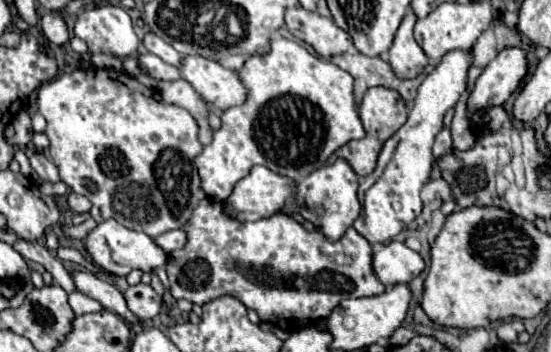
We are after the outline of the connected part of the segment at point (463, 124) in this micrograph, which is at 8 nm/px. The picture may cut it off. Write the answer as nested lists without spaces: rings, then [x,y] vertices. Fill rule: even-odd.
[[[464,92],[460,96],[460,100],[456,102],[456,106],[454,106],[456,114],[454,114],[454,120],[452,120],[452,140],[454,140],[454,148],[460,148],[460,150],[462,148],[466,150],[474,142],[474,132],[470,128],[468,118],[466,118],[466,100],[468,100],[468,92]]]

